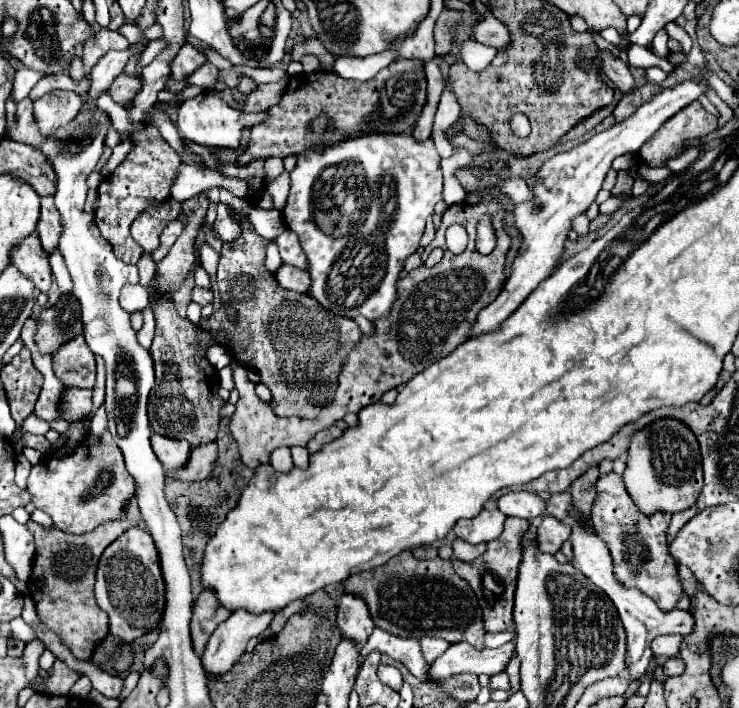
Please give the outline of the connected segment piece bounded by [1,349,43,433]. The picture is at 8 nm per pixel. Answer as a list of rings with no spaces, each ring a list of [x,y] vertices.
[[[23,349],[9,365],[3,367],[1,381],[7,391],[11,415],[17,423],[15,431],[19,433],[23,421],[33,413],[43,385],[43,375],[33,367],[29,349]]]

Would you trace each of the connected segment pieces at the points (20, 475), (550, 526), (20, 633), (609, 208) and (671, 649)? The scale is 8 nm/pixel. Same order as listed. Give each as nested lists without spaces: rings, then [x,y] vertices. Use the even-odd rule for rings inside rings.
[[[17,455],[17,469],[15,469],[15,483],[23,489],[27,485],[27,477],[29,477],[29,471],[31,471],[31,463],[23,457],[23,455]]]
[[[545,515],[541,525],[539,525],[539,529],[537,529],[539,551],[555,555],[561,549],[561,545],[565,541],[569,541],[569,537],[571,537],[571,527],[569,525],[557,521],[551,515]]]
[[[17,617],[17,619],[11,621],[11,631],[13,631],[13,635],[15,635],[19,641],[23,641],[23,643],[29,643],[29,641],[35,639],[33,629],[31,629],[21,617]]]
[[[610,196],[609,199],[607,199],[607,201],[603,202],[600,207],[599,207],[599,211],[601,214],[612,214],[613,212],[615,212],[617,210],[617,208],[619,207],[619,205],[621,203],[623,203],[625,201],[625,197],[621,196]]]
[[[659,635],[659,637],[655,637],[651,643],[653,655],[663,657],[663,659],[675,657],[679,653],[679,645],[683,643],[683,639],[685,637],[681,637],[681,635]]]

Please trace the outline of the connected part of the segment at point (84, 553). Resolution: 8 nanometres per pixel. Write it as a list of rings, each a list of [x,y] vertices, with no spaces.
[[[135,497],[133,501],[129,501],[129,513],[125,513],[125,521],[115,521],[113,525],[99,525],[93,533],[85,533],[77,537],[61,533],[55,527],[45,531],[33,521],[27,523],[35,535],[35,559],[33,559],[31,579],[29,579],[29,591],[33,597],[37,615],[51,631],[55,631],[65,641],[71,653],[83,661],[89,661],[93,651],[109,635],[105,611],[97,607],[95,595],[93,595],[99,557],[111,541],[115,541],[117,537],[123,535],[123,531],[139,523],[141,523],[141,515],[139,515]]]

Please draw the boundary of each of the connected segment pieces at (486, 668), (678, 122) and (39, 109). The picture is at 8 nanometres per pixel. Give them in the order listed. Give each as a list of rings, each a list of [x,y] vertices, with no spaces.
[[[465,641],[451,645],[443,655],[431,664],[431,677],[449,677],[455,673],[497,675],[505,671],[507,663],[515,655],[515,641],[509,641],[497,649],[475,649]]]
[[[691,103],[681,113],[669,119],[669,125],[663,125],[641,149],[639,159],[645,165],[659,167],[669,157],[675,157],[683,151],[687,139],[703,137],[717,129],[717,117],[707,113],[701,103]]]
[[[51,91],[39,97],[35,103],[37,125],[41,125],[43,133],[53,133],[53,129],[67,125],[81,111],[83,99],[71,91]]]

